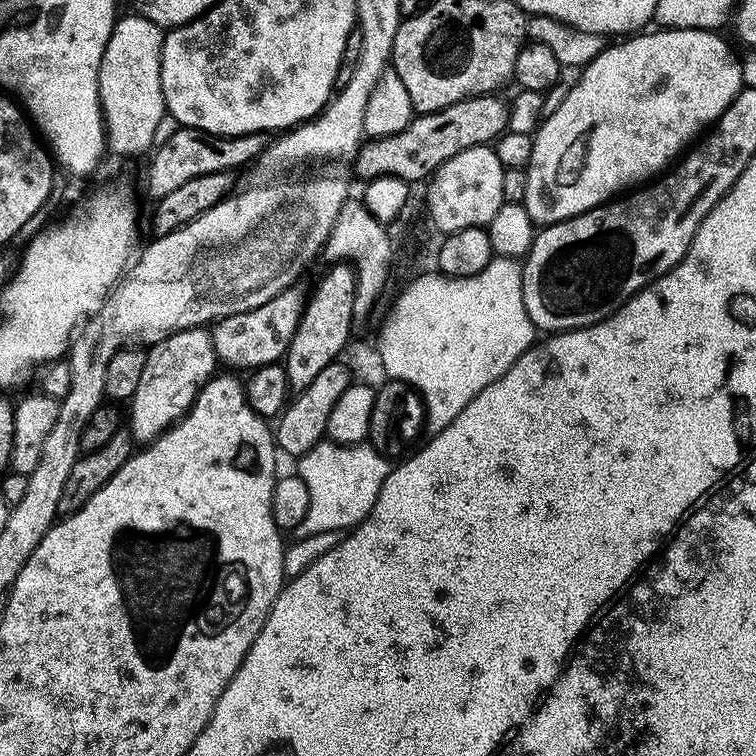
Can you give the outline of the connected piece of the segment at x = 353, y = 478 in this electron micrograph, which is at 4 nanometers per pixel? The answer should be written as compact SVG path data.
M321 442L299 457L298 464L298 474L310 490L310 510L306 510L306 518L294 529L295 535L306 537L285 547L283 568L290 578L304 573L323 554L338 546L345 530L355 528L368 517L390 471L389 457L364 442L350 445Z

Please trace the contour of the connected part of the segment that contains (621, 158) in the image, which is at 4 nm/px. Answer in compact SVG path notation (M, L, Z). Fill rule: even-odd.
M676 28L655 31L633 35L623 42L613 43L605 48L603 52L600 52L579 73L581 74L580 81L571 85L565 101L558 106L558 110L555 110L554 114L550 114L549 117L543 118L542 123L536 128L532 136L533 154L529 158L526 167L528 177L526 178L526 198L523 203L524 209L528 211L533 225L547 226L568 220L571 216L588 212L591 208L596 208L600 204L607 204L609 200L619 197L625 190L631 189L641 182L651 181L653 177L663 173L673 163L672 156L677 155L676 157L679 157L705 129L715 124L718 117L726 110L726 106L730 106L730 102L734 102L734 98L739 94L744 84L742 64L740 60L736 61L732 57L732 48L720 37L721 33L719 31Z

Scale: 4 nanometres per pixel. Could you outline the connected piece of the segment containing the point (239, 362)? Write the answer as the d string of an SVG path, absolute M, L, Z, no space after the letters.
M296 286L287 288L282 294L270 298L266 306L258 306L246 314L234 314L224 320L215 321L210 335L217 361L221 365L229 364L232 367L229 369L232 370L240 370L236 368L255 370L263 364L283 361L306 303L305 293L300 293L298 289Z

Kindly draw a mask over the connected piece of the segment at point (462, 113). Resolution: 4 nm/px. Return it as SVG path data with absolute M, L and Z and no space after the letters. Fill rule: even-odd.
M496 94L471 96L437 112L421 112L413 115L406 130L361 143L354 161L361 181L393 176L404 180L409 186L416 186L419 180L427 181L446 161L454 158L454 154L462 154L462 150L470 150L476 144L491 145L504 135L508 127L509 105L498 97Z

